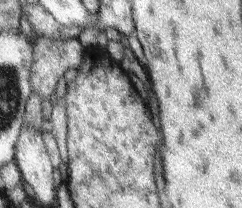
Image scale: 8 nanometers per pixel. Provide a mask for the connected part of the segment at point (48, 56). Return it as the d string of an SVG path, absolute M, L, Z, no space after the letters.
M35 37L33 40L34 47L34 61L30 66L30 83L32 89L35 90L42 101L47 98L52 100L53 91L57 81L63 77L63 73L71 67L71 69L78 69L83 59L84 48L77 39L60 39L53 40L40 39Z

